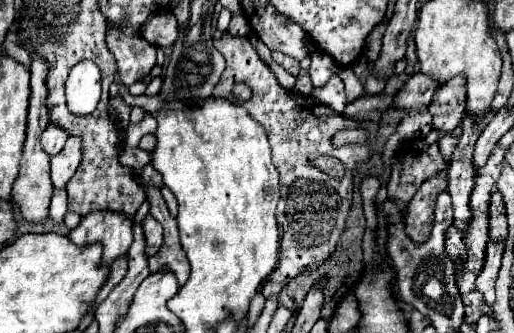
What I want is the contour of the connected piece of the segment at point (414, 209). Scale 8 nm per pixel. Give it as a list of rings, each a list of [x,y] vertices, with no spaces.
[[[438,173],[428,177],[424,185],[416,191],[406,209],[406,235],[412,237],[414,243],[428,241],[428,235],[434,225],[434,207],[438,195],[444,191],[444,183],[448,181],[448,173]]]

